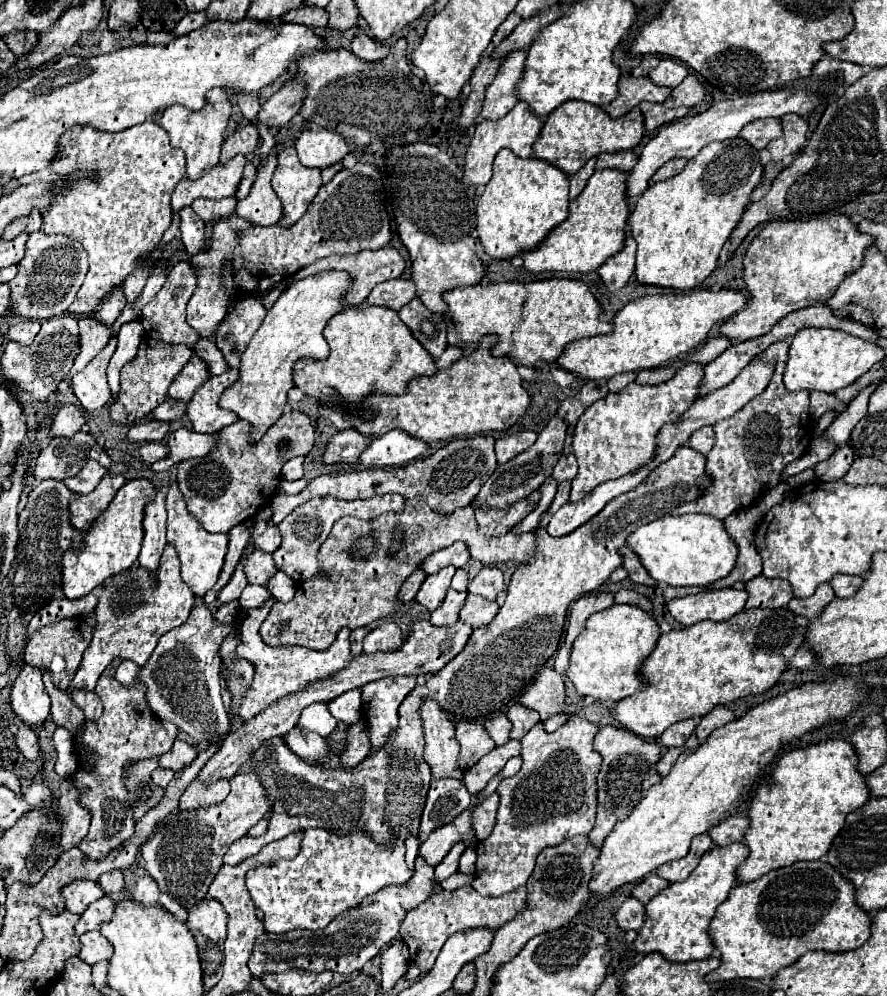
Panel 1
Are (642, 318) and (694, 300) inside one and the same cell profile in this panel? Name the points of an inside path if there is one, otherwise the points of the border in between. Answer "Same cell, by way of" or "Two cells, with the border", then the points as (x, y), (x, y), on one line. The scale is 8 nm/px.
Same cell, by way of (644, 332), (679, 333)

